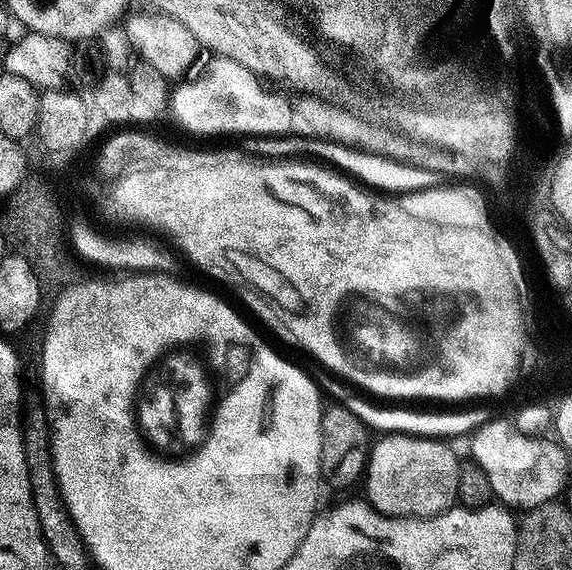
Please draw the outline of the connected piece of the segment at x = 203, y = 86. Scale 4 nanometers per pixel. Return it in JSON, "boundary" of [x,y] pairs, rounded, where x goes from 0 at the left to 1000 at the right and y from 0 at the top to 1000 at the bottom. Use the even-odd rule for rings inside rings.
{"boundary":[[[385,100],[369,105],[372,105],[371,111],[343,139],[322,137],[297,154],[295,202],[301,202],[313,214],[315,226],[329,230],[334,237],[490,239],[495,193],[488,174],[476,174],[470,167],[460,167],[446,151],[437,123],[427,114]]]}

